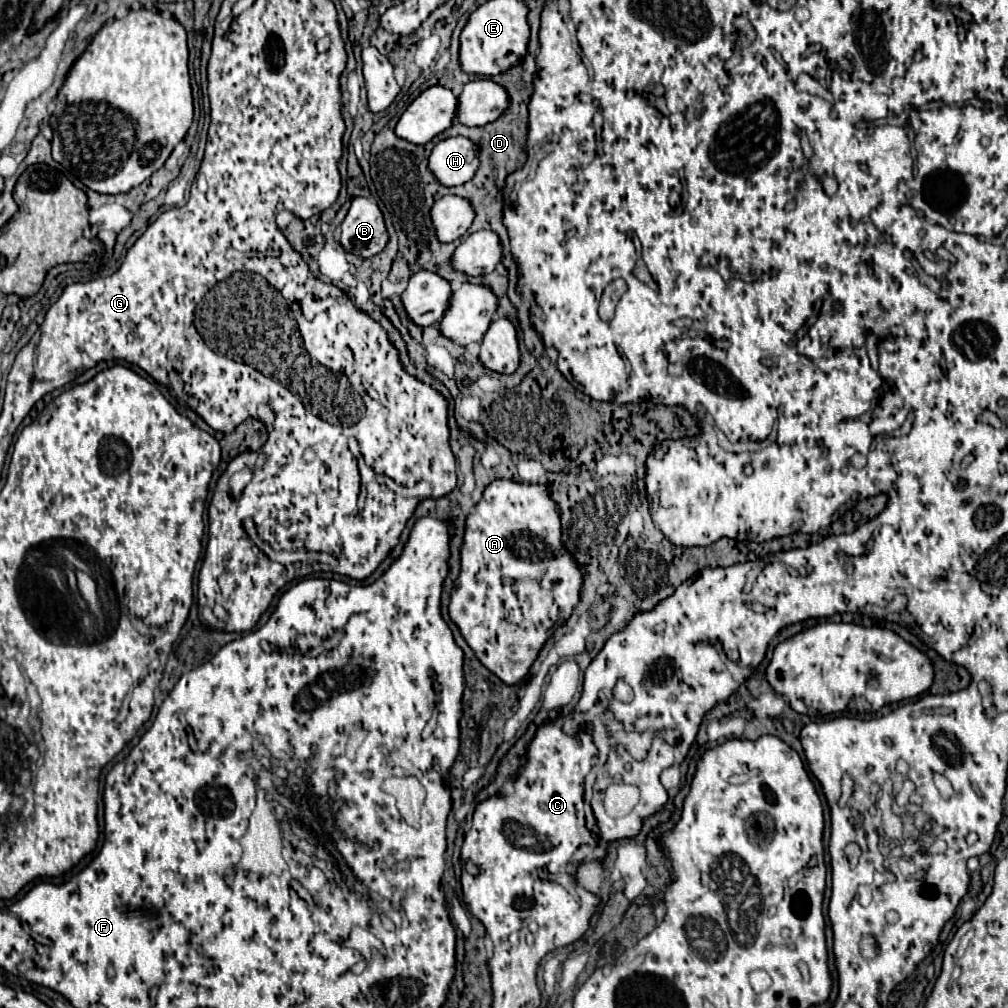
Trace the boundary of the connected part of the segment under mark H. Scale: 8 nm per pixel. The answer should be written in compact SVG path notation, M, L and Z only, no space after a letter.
M449 137L435 145L429 157L431 171L443 185L463 185L479 169L479 147L469 137Z

